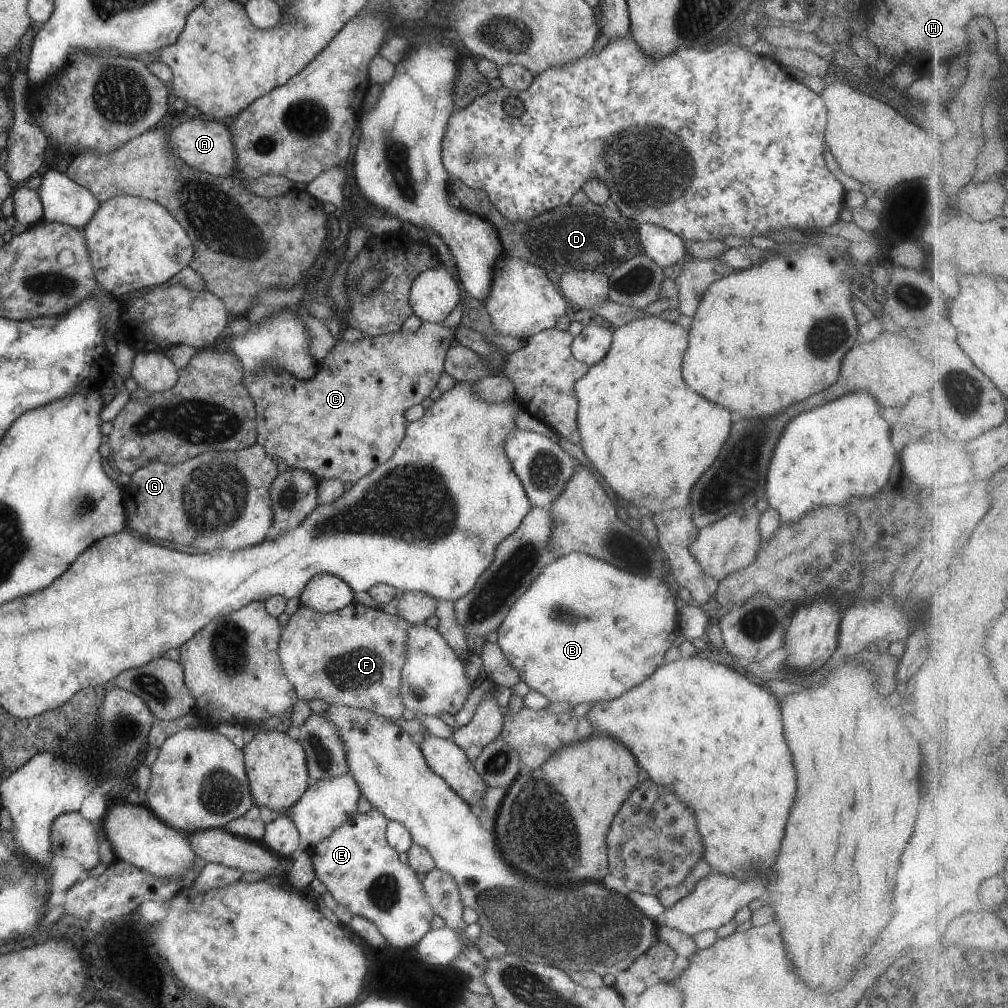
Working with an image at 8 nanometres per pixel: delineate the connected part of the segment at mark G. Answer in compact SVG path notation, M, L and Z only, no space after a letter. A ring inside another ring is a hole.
M253 444L252 446L243 448L239 451L212 451L200 453L194 458L186 459L181 463L163 463L153 462L147 463L134 471L130 479L130 484L122 488L123 505L126 511L127 524L130 528L139 535L154 538L154 540L166 540L166 542L176 542L176 544L186 544L186 546L194 546L200 550L207 550L208 553L216 549L228 549L229 551L237 551L249 546L257 545L267 538L268 529L273 523L273 504L271 497L271 484L278 476L277 461L273 456L270 456L261 444Z

